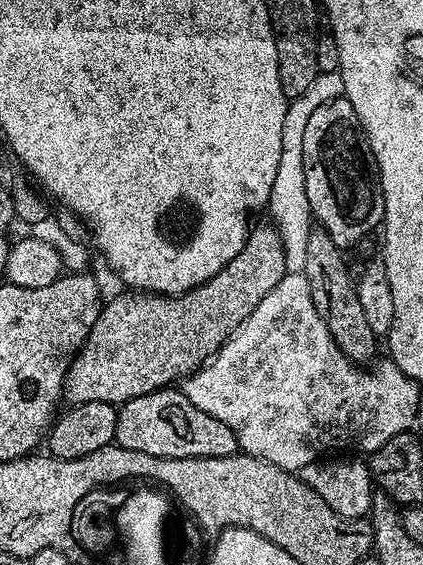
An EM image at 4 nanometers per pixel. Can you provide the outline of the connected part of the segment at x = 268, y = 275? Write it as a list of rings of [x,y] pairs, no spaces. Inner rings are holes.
[[[266,224],[266,226],[256,227],[255,230],[253,227],[253,229],[247,233],[246,243],[240,248],[240,252],[236,257],[232,260],[228,260],[228,264],[224,264],[224,268],[220,272],[216,272],[216,276],[212,276],[203,286],[196,286],[183,294],[152,294],[144,290],[135,290],[133,288],[123,289],[123,294],[116,295],[107,306],[105,303],[105,305],[99,309],[96,324],[92,324],[92,332],[86,337],[86,343],[83,344],[82,349],[74,355],[74,360],[70,363],[70,370],[66,374],[66,385],[64,387],[65,401],[70,404],[77,404],[79,402],[113,402],[115,404],[121,404],[127,402],[129,398],[144,396],[148,392],[169,387],[179,380],[189,378],[207,359],[218,353],[218,349],[236,332],[238,325],[252,313],[256,308],[256,304],[260,304],[260,300],[264,300],[264,296],[268,296],[268,292],[272,292],[272,288],[276,288],[276,284],[280,284],[280,280],[285,274],[286,261],[284,260],[284,244],[280,240],[278,229],[272,224]]]

